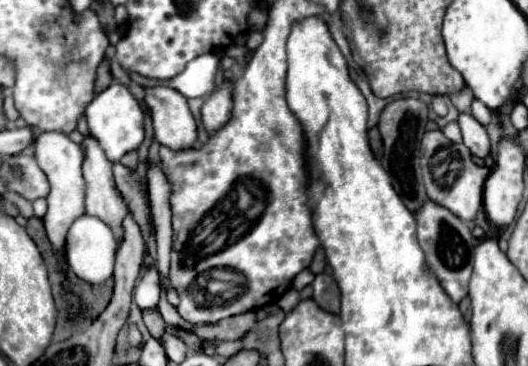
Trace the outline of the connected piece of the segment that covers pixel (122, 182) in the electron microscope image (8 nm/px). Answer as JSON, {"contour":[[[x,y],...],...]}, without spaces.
{"contour":[[[114,163],[114,179],[116,187],[122,193],[122,197],[128,201],[128,209],[134,213],[138,225],[142,227],[142,235],[148,237],[148,203],[144,201],[142,187],[140,187],[140,177],[136,171],[130,171],[122,163]]]}

